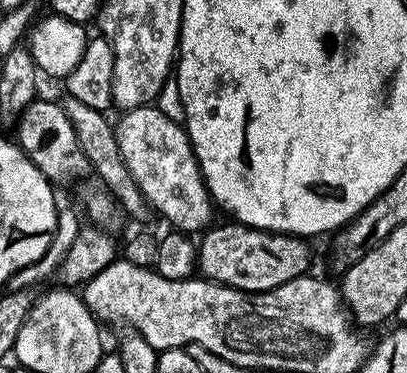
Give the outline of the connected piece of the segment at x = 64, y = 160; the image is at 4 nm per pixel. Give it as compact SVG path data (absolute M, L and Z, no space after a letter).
M38 99L31 102L27 108L16 118L17 137L16 144L29 156L31 163L43 171L43 175L50 183L57 181L69 181L72 177L81 177L90 172L89 161L83 155L79 147L79 141L75 139L75 129L67 115L64 104Z

